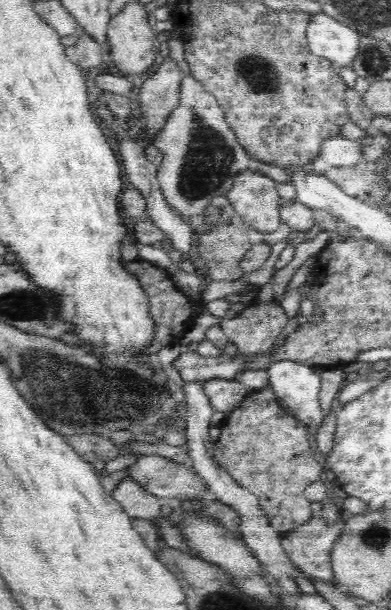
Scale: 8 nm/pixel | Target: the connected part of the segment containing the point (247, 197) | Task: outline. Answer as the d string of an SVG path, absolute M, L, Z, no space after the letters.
M239 172L232 189L225 195L236 211L237 218L260 233L273 233L278 230L280 196L275 183L262 172Z

